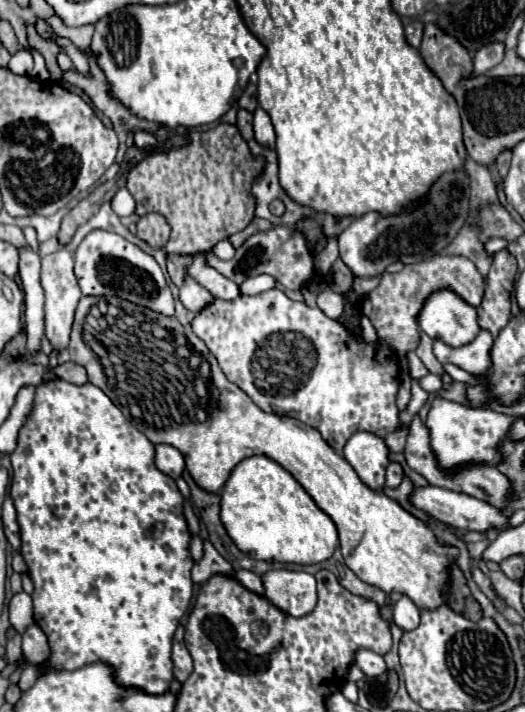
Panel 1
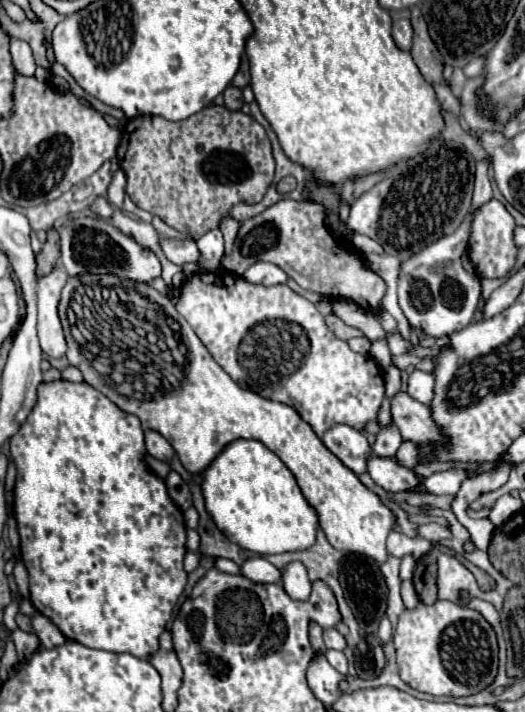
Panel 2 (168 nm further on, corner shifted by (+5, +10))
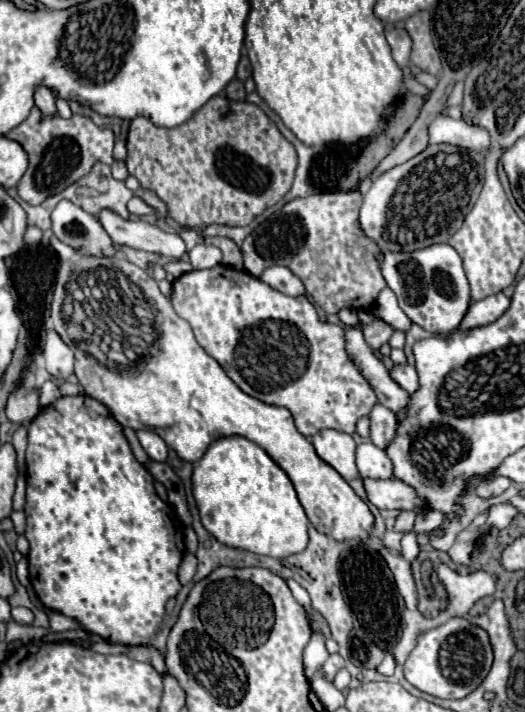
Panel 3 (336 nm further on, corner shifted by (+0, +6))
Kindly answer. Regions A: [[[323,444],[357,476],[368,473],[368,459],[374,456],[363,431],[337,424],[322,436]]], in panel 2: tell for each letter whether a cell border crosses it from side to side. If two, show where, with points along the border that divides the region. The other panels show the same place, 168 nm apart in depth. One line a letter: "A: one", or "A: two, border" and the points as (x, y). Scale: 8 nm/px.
A: one

